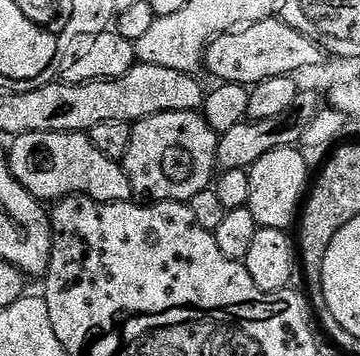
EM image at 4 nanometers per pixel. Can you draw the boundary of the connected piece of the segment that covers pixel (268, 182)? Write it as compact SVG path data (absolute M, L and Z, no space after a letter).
M288 146L275 148L275 152L267 152L263 160L249 167L251 200L248 207L255 216L258 227L288 231L289 225L292 222L294 225L298 221L299 211L302 209L303 199L311 182L309 166L305 161L306 155L300 149Z

